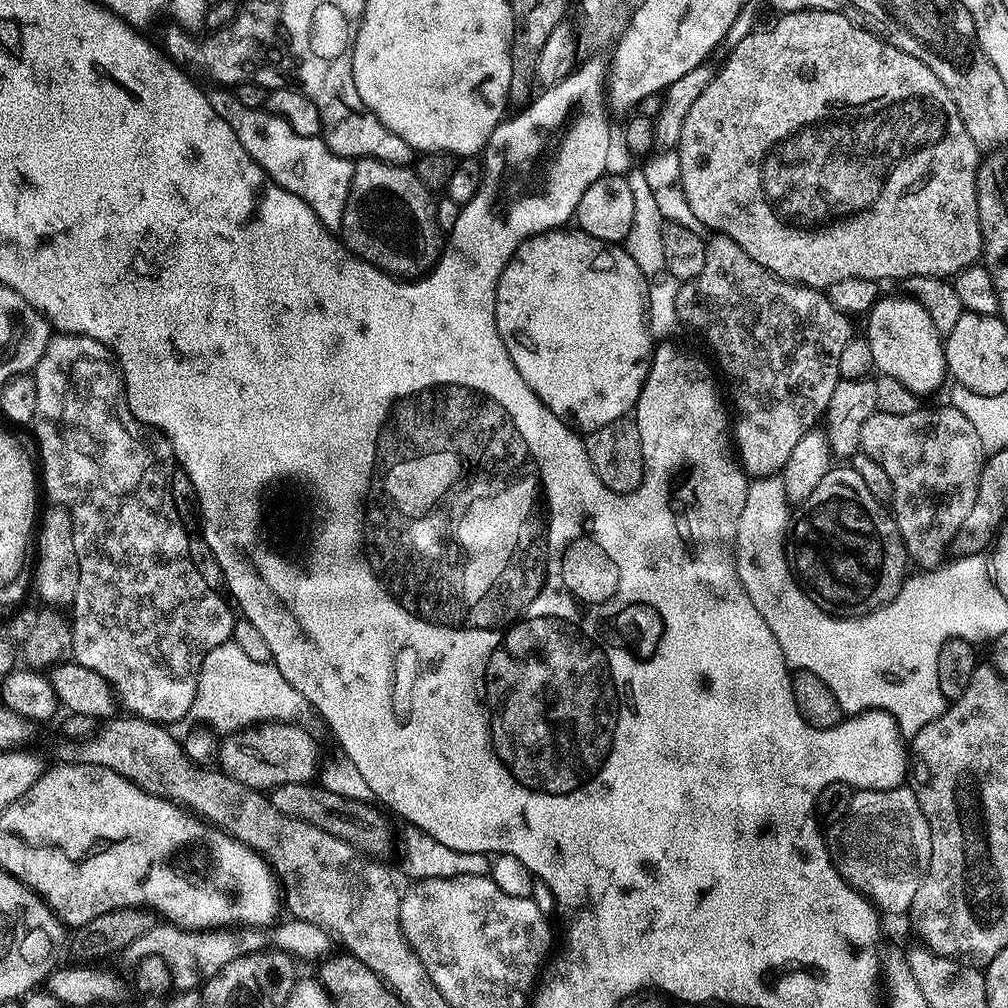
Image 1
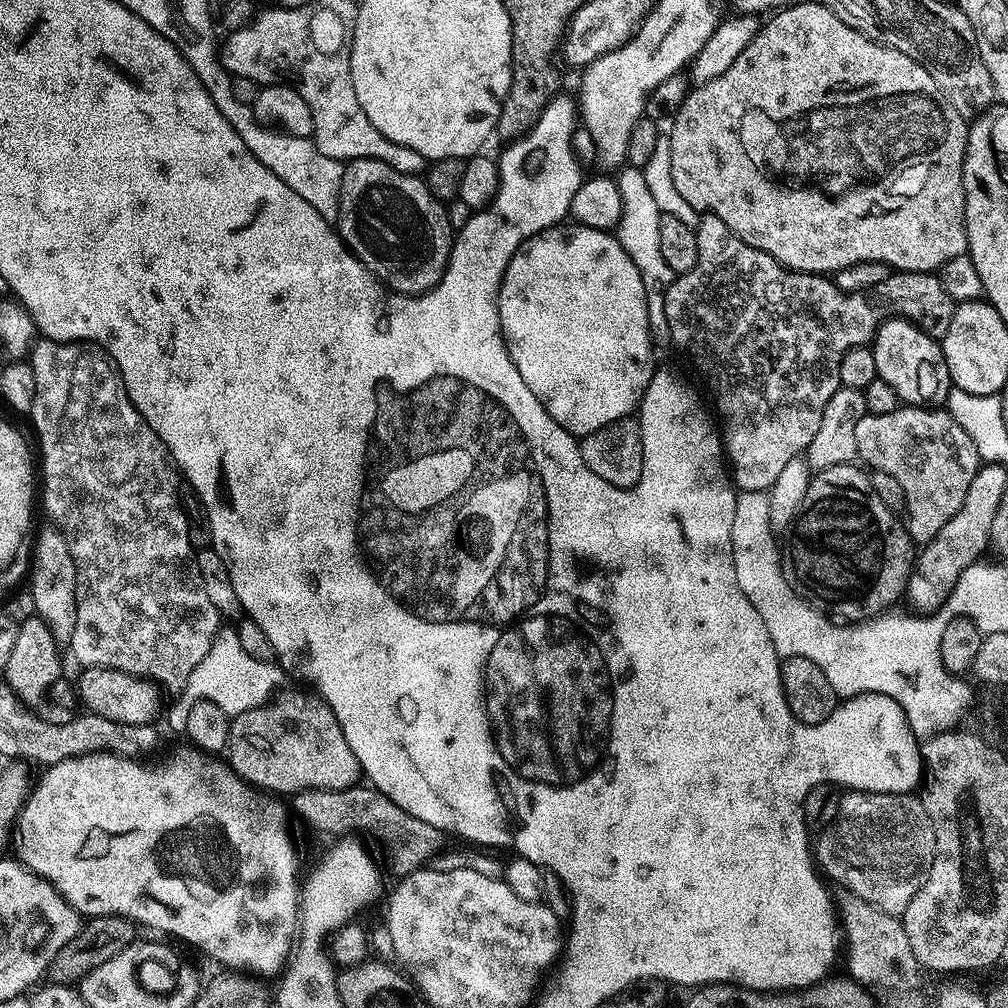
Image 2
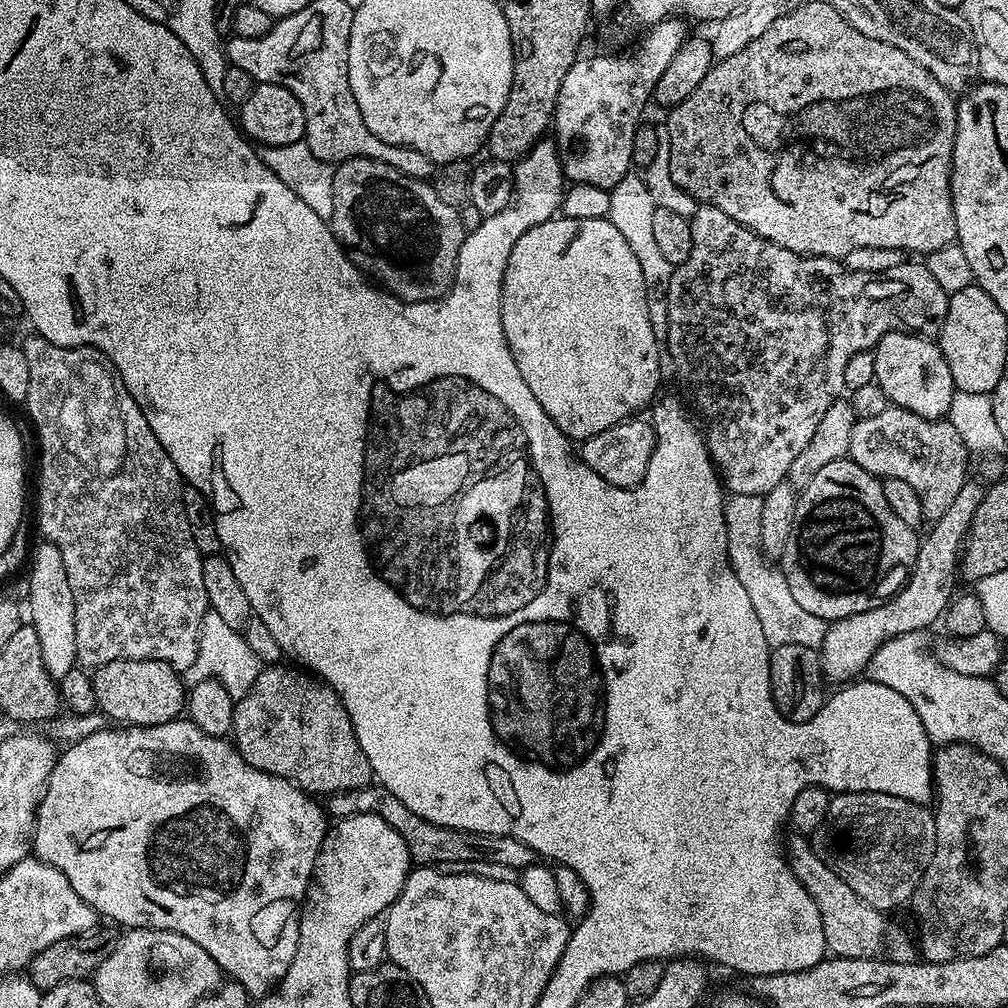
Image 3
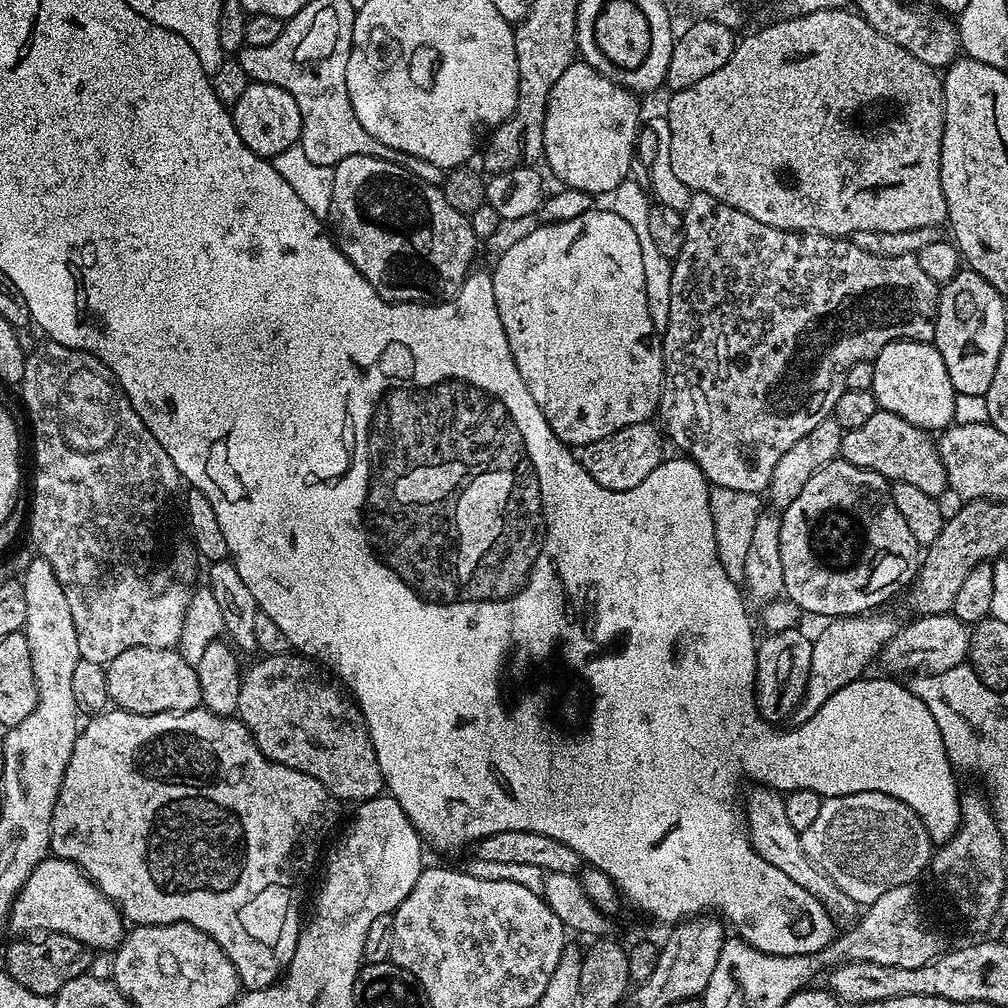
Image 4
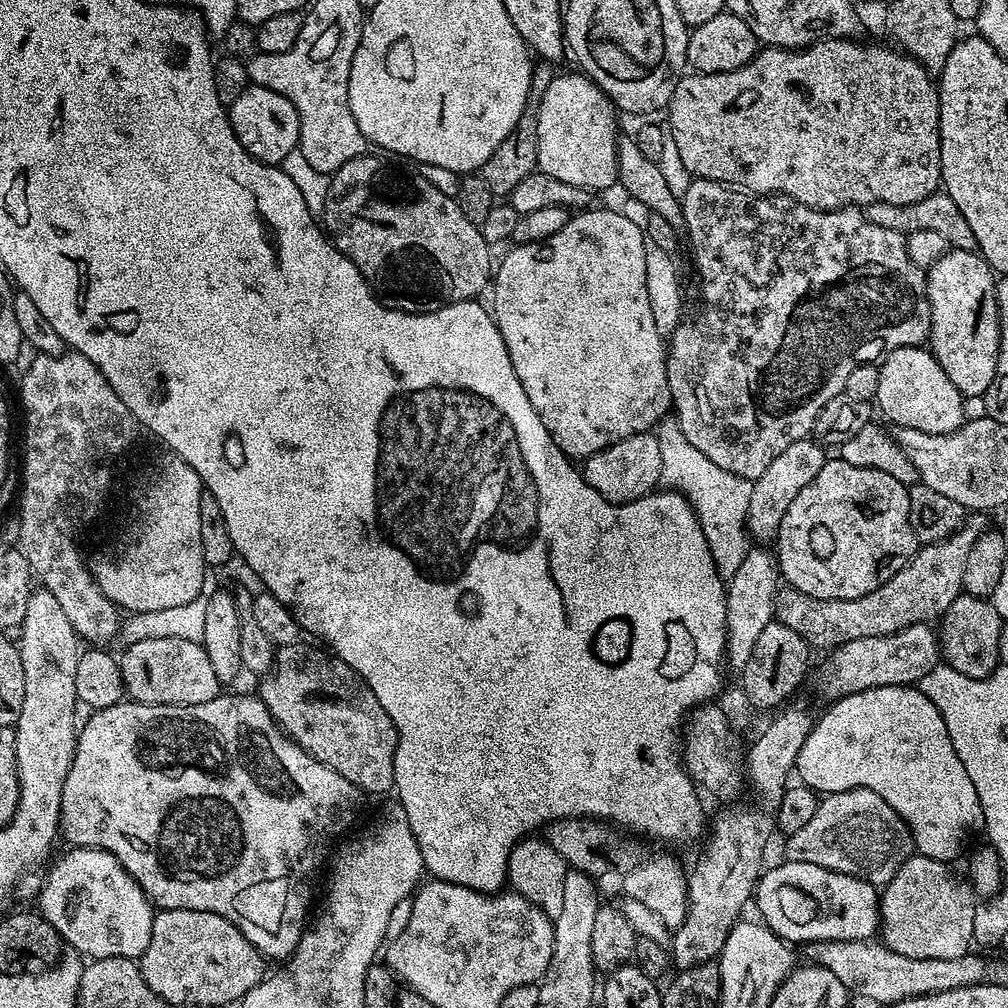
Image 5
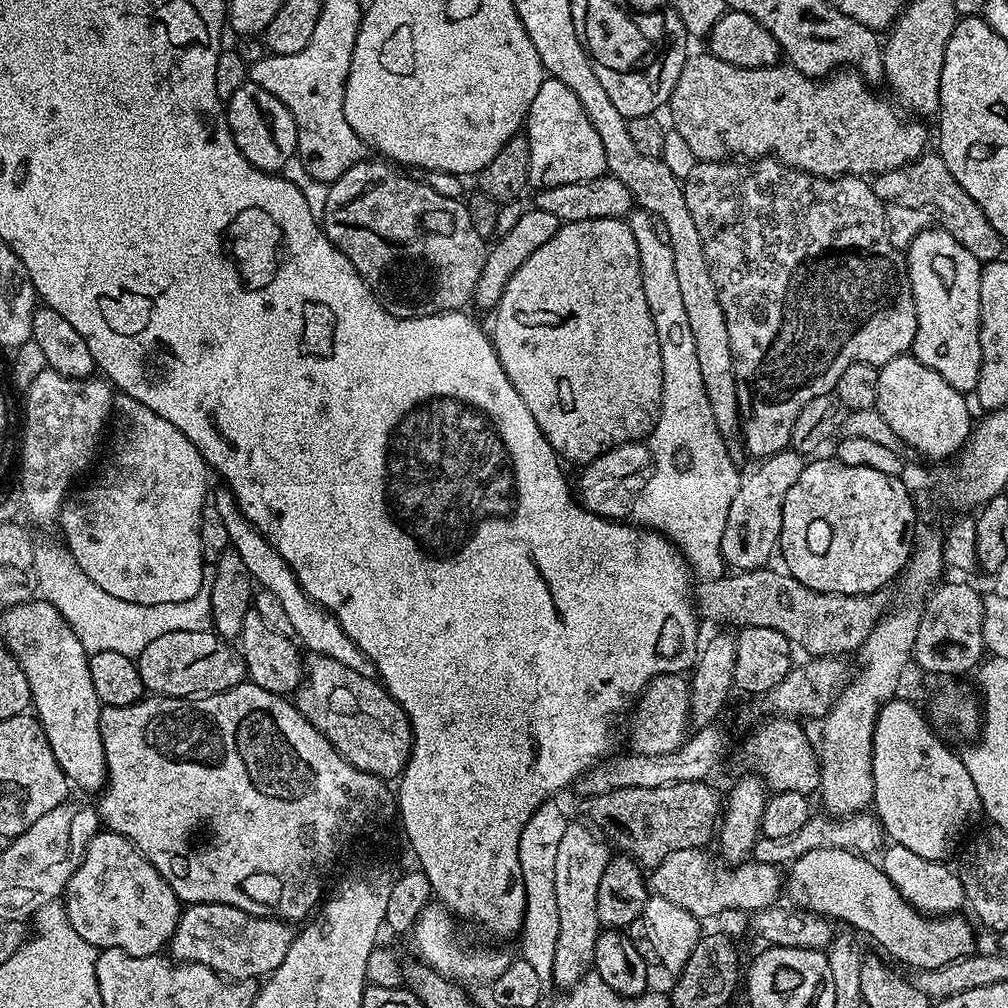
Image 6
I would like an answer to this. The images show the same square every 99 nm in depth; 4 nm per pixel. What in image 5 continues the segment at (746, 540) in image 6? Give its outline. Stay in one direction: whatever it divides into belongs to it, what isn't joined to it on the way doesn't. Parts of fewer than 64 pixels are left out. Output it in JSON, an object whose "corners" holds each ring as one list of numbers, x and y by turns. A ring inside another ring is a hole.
{"corners":[[805,438,786,446,757,480,751,481,750,502,746,513,746,532,757,545,768,546,775,541,782,518,794,502,794,498,802,492,802,486,808,486,814,480,814,474,822,470,826,453,812,441,812,438]]}

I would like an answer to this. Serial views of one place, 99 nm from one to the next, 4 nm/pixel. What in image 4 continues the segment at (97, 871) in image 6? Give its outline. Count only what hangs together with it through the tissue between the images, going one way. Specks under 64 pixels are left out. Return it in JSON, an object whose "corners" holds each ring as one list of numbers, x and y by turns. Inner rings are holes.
{"corners":[[45,858,41,860,39,866,33,870,28,878,26,878,26,882,20,887,19,894,16,895,12,901,12,907,10,909,10,924,11,927,16,927,17,930,20,931,17,933,20,934,36,934,41,930,44,932,61,932,62,934,66,934,70,938,74,938,78,942,84,944,84,947,89,950,97,950,96,948,109,948,109,950,115,950,120,947,120,943,123,942,126,935,126,927,124,928,124,924,126,925,126,920,122,915,121,909,118,907,116,901,113,900,112,897,105,894,103,890,98,887,95,880,85,875,80,865,72,864,68,860,61,860,59,858]]}

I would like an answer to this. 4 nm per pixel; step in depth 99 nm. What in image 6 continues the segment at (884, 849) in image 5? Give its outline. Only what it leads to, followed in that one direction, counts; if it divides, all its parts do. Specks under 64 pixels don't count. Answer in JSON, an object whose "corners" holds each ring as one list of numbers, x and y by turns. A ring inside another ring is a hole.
{"corners":[[861,810,847,818,837,819,831,824,824,816,813,815,802,826,802,830,798,830,794,834,790,834,786,838,778,838,770,840,761,839,757,843,754,853,754,860,758,863,770,863,777,866,788,866,796,861,807,851,822,847,840,847,842,850,859,853,863,857,871,857,872,852,879,853,886,844,886,833,884,825,880,822,880,817,868,810]]}

